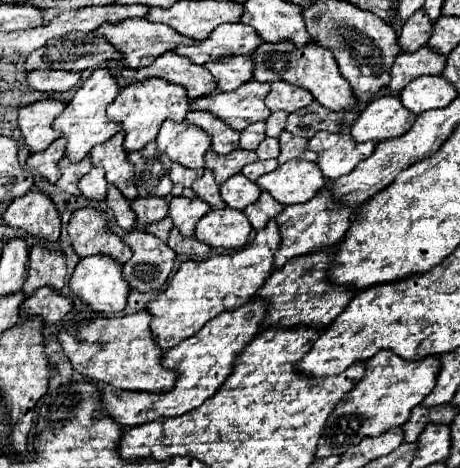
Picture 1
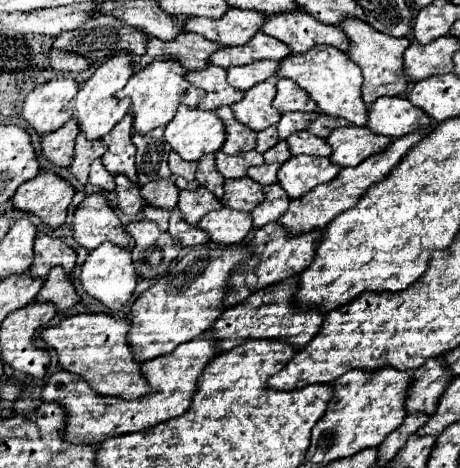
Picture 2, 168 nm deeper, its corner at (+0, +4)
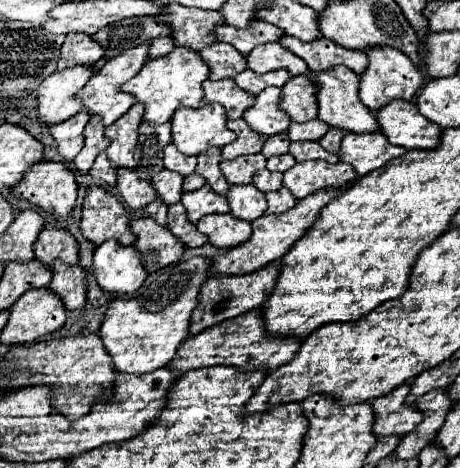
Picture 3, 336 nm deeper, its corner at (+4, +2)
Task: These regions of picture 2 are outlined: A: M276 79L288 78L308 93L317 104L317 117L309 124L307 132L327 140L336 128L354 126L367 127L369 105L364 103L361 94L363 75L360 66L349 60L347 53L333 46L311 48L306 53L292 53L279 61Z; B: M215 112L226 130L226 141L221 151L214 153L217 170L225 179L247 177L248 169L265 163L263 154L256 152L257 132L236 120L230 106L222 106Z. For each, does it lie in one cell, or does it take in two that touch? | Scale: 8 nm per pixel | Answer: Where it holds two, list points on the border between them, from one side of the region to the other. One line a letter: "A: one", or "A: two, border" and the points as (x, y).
A: two, border (318, 112), (343, 117), (349, 123)
B: two, border (255, 149), (234, 154), (221, 151)

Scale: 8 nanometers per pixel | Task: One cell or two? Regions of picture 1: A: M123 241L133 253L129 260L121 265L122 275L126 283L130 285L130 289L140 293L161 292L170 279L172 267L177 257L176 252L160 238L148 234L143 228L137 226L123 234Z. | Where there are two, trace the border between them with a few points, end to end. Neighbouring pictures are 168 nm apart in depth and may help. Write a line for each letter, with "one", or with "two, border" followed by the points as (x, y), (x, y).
A: one

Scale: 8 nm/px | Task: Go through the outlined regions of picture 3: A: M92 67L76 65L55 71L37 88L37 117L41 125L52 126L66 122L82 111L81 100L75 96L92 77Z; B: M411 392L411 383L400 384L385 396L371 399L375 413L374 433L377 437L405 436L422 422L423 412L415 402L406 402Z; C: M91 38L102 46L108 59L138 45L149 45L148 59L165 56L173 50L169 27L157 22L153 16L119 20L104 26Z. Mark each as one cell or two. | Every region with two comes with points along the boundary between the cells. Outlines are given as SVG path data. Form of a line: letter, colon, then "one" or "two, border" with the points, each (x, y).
A: one
B: one
C: one

